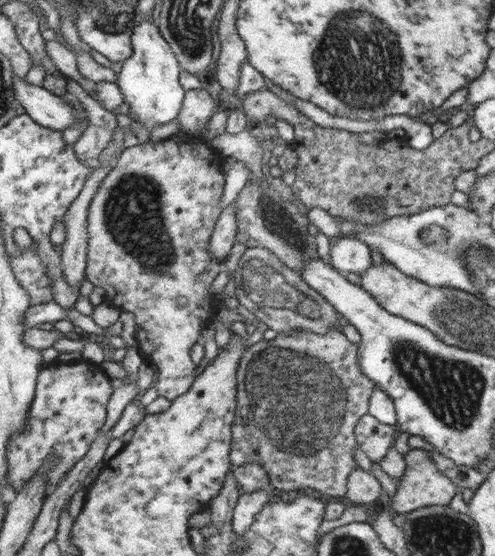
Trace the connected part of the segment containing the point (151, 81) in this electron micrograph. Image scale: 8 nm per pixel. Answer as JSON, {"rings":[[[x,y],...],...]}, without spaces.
{"rings":[[[151,18],[143,20],[132,36],[134,54],[122,64],[117,83],[124,98],[131,105],[133,121],[143,124],[150,130],[157,124],[165,124],[175,120],[182,110],[186,92],[181,86],[182,65],[175,56],[174,49],[162,35],[161,30],[153,24]]]}

